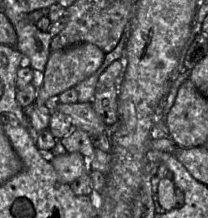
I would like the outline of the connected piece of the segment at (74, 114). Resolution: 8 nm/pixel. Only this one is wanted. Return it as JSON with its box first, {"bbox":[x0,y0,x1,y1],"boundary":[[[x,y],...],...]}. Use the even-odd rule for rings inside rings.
{"bbox":[56,102,107,136],"boundary":[[[59,102],[56,111],[69,116],[74,128],[82,129],[90,136],[106,134],[107,125],[97,115],[90,102],[73,104]]]}

